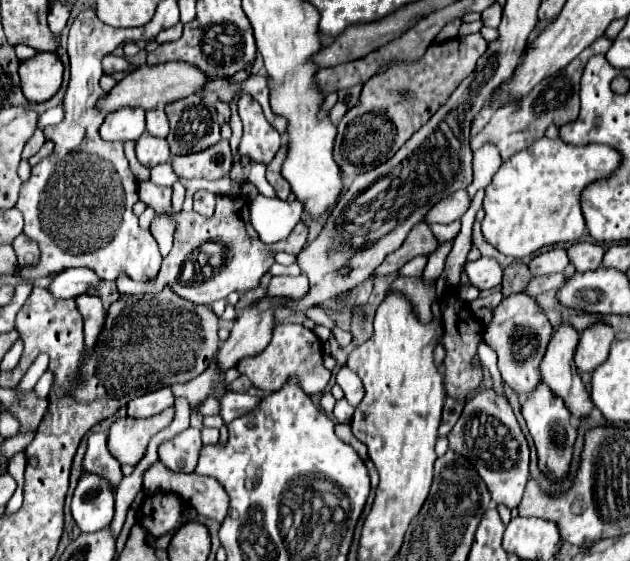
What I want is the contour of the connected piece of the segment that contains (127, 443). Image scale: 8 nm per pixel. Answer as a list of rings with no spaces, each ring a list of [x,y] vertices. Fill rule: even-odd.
[[[168,408],[150,418],[120,418],[110,426],[108,450],[122,464],[136,466],[146,452],[150,438],[166,428],[174,418],[174,408]]]

